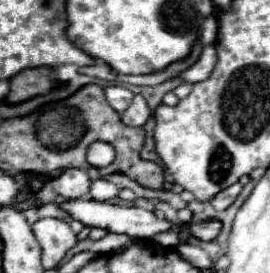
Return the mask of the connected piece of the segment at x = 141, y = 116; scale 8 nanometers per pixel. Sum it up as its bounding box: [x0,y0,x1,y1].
[121,95,151,127]

